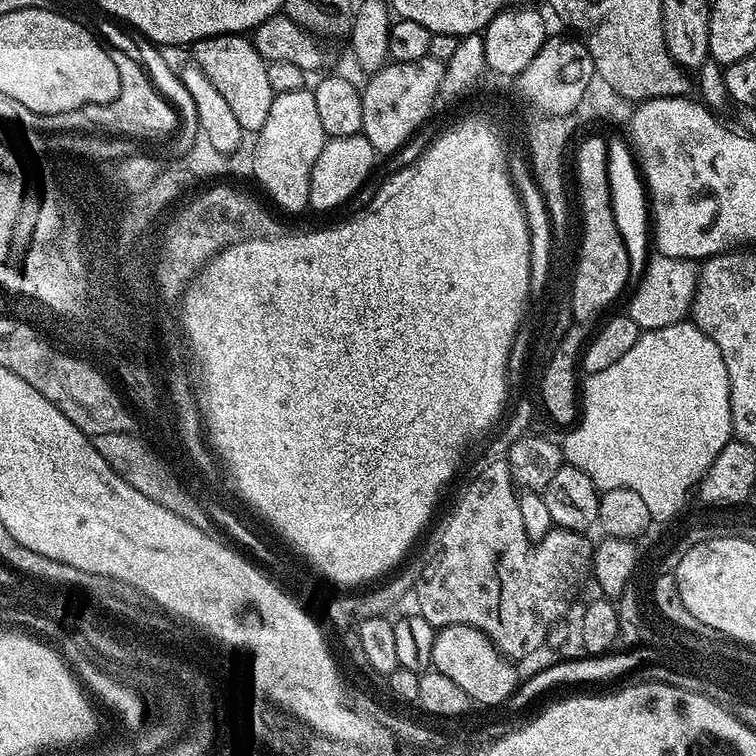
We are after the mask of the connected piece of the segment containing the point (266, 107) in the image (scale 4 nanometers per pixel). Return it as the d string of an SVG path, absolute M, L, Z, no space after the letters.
M244 34L231 36L211 36L205 40L197 40L191 45L191 59L206 79L212 83L214 90L226 98L226 106L238 118L241 129L245 133L255 134L266 122L266 114L270 114L270 102L274 93L270 90L270 81L266 70L268 61L264 60L258 50L254 50L251 39Z

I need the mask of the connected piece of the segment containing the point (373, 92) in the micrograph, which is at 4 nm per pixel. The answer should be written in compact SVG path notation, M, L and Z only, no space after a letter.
M427 55L418 58L418 62L389 62L367 77L368 85L363 85L360 93L362 134L378 154L399 151L431 117L428 115L440 94L444 65Z

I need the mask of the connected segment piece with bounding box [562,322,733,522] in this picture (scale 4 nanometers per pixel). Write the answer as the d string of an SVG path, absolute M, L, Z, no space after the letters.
M681 322L666 326L664 329L645 331L638 338L638 342L634 342L634 346L630 346L629 352L623 358L618 358L618 362L614 362L614 366L609 366L607 370L591 373L587 379L588 381L585 384L583 381L582 384L582 411L579 413L578 423L569 431L573 432L565 440L562 440L565 461L585 472L596 483L597 489L605 492L619 488L634 490L642 497L642 502L646 502L646 506L654 516L660 515L663 521L668 522L669 513L675 512L677 504L688 499L682 498L682 494L674 494L674 490L668 486L666 464L672 462L672 440L682 440L692 434L712 434L712 436L718 434L720 440L733 439L732 415L730 414L730 378L726 374L726 362L722 362L722 350L718 350L718 346L714 346L711 338L698 325L691 322Z

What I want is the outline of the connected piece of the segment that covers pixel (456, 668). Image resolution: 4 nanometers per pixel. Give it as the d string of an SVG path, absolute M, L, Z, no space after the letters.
M446 626L439 629L434 638L431 667L450 678L476 704L503 705L518 685L517 665L496 649L489 636L474 626Z

